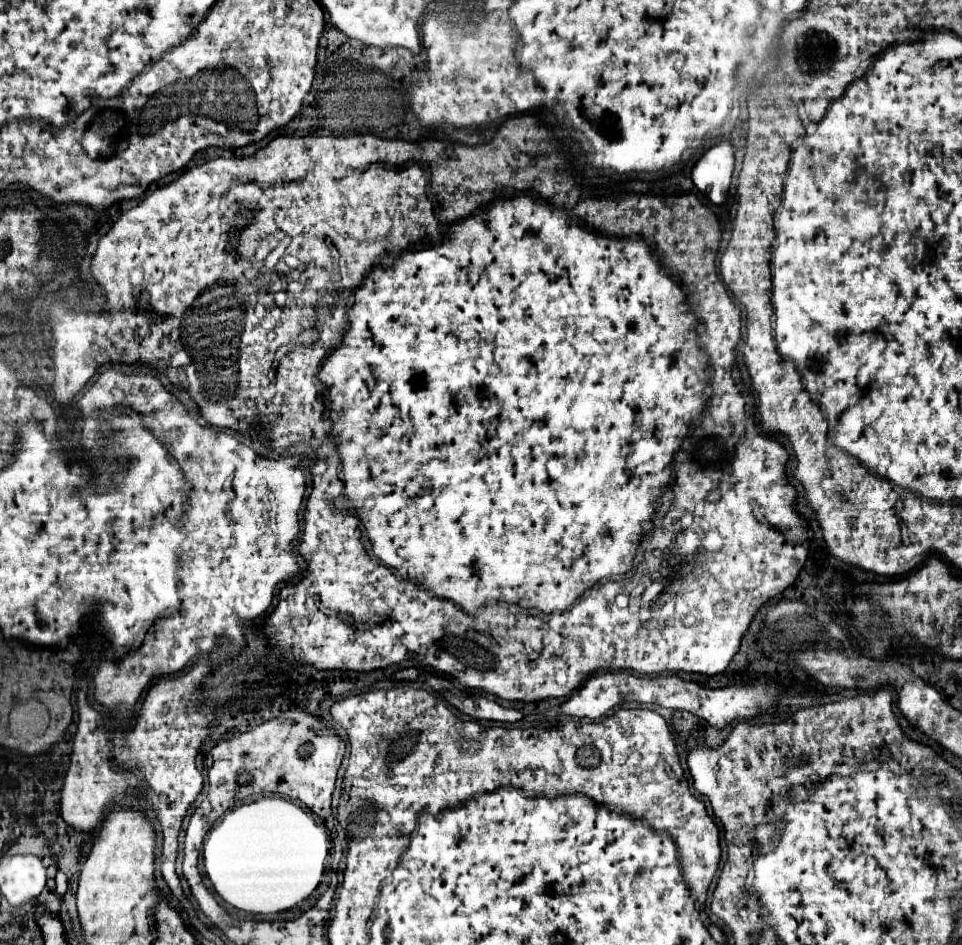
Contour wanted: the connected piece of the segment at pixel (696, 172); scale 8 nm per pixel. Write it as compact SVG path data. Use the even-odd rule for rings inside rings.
M731 142L711 146L693 166L691 180L713 204L723 204L735 168L735 148Z

